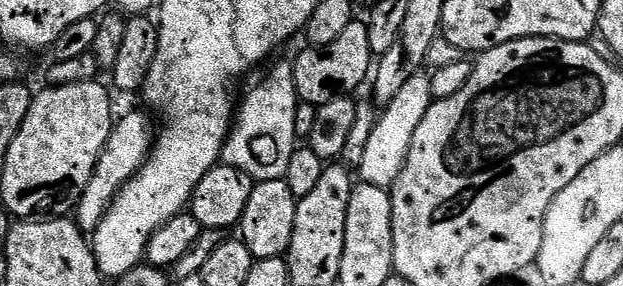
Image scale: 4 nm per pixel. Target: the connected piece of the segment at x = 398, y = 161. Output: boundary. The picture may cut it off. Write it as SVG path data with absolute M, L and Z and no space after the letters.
M422 73L414 74L409 83L402 87L395 99L385 108L376 122L370 139L363 144L360 178L358 175L361 184L382 187L387 190L391 188L392 183L400 177L400 173L404 169L414 132L417 131L418 125L425 117L425 113L432 105L433 100L429 76Z

